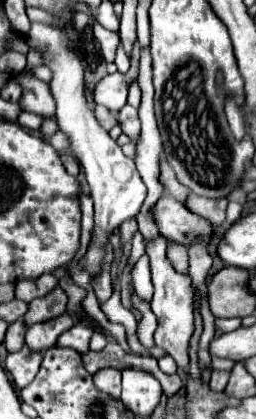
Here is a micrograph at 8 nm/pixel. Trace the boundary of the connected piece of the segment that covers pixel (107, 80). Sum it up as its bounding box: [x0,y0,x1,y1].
[94,53,138,111]

